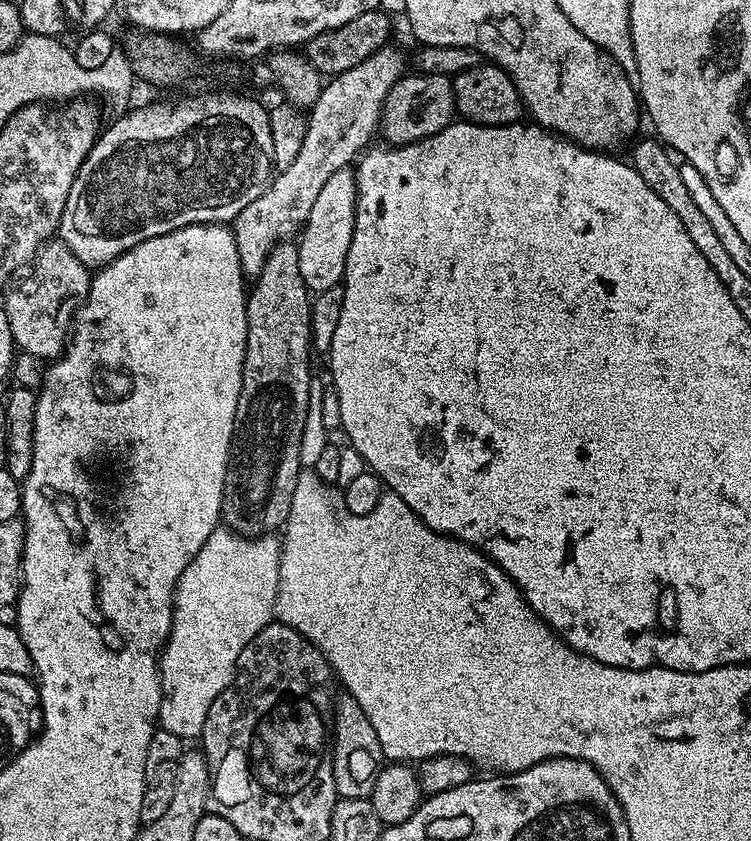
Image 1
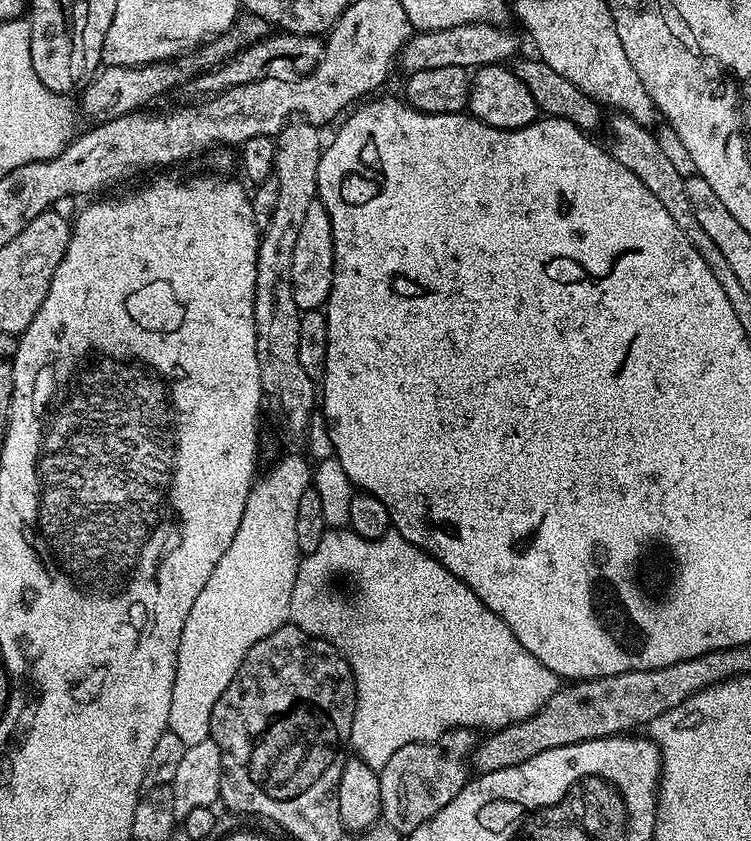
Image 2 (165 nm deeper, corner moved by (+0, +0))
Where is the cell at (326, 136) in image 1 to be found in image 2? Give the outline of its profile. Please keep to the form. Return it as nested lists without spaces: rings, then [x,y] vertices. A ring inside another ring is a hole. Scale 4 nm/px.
[[[463,24],[433,32],[417,31],[406,42],[398,57],[399,67],[411,74],[418,70],[439,70],[441,66],[458,66],[475,70],[488,64],[504,64],[517,55],[516,36],[508,26],[499,24]]]

